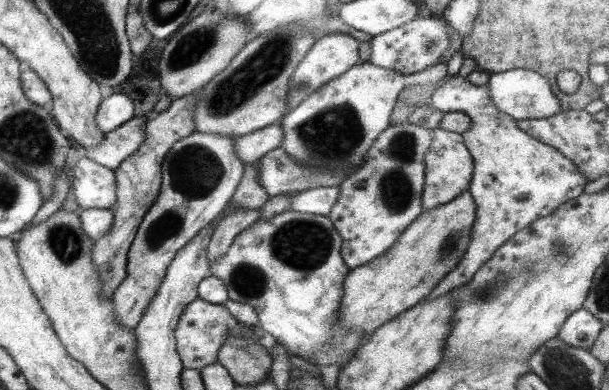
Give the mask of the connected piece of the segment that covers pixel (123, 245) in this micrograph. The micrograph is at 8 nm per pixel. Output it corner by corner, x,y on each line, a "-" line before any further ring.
200,91
187,94
183,98
175,98
169,104
169,108
146,121
143,132
143,143
137,147
137,151
123,159
114,170
116,203
111,209
113,224
108,233
97,238
91,249
92,264
95,265
102,292
102,299
111,298
113,291
126,275
127,253
134,239
138,224
143,216
149,211
158,192
162,181
161,162
169,148
181,138
194,134
194,121
191,118
193,111
193,99
199,97

